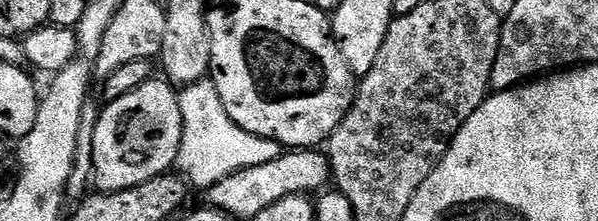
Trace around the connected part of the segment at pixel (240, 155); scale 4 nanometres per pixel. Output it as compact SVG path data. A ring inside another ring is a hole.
M205 77L197 83L187 84L179 96L182 145L178 149L174 167L193 188L210 188L242 169L266 165L266 161L274 161L282 154L280 144L273 139L258 137L235 123L230 113L226 113L226 105L222 105L222 97L218 97L218 89L212 84L211 78Z

